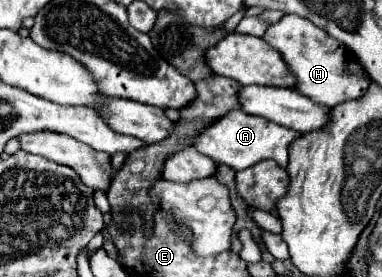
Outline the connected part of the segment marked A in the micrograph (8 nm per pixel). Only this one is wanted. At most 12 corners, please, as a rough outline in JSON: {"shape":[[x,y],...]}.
{"shape":[[234,109],[192,147],[236,171],[288,165],[300,133]]}

